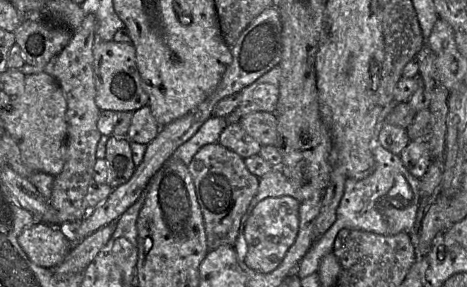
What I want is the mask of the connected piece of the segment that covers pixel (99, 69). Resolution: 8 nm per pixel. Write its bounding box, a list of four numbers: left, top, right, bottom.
[93,36,149,112]

